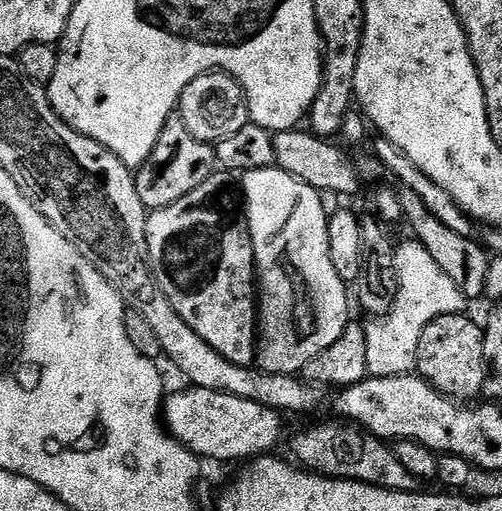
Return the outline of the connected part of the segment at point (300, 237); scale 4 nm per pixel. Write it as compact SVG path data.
M277 166L266 169L254 169L243 172L242 194L246 208L246 218L248 221L248 232L252 234L252 248L256 258L256 278L258 280L258 338L256 341L256 361L255 366L266 373L278 373L279 375L296 375L303 372L310 361L314 361L342 337L342 333L348 328L350 316L348 316L348 295L350 299L349 284L344 282L342 277L338 277L338 269L334 269L334 261L330 261L330 233L328 232L328 220L330 211L324 208L321 192L304 183L298 177L288 172L281 171Z

